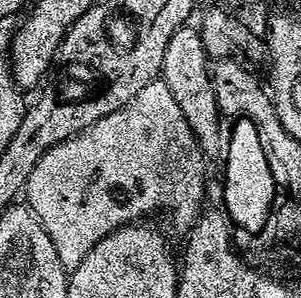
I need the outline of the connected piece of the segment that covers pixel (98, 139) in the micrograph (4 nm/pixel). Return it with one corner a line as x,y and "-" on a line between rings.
157,80
146,84
144,88
124,107
118,108
116,112
101,118
89,121
89,126
85,125
79,134
74,134
70,138
62,139
61,142
54,143
47,151
36,161
33,170
29,172
27,182
25,183
22,194
26,199
26,205
29,210
35,214
36,219
42,224
42,228
46,228
46,232
50,236
50,240
54,244
54,248
58,252
58,260
62,260
62,264
72,262
75,266
80,265
80,261
86,256
92,245
98,244
108,233
114,232
120,226
127,226
135,223
139,214
152,214
155,210
169,210
172,218
178,225
188,228
195,223
196,219
202,213
204,202
204,158
205,151
201,150
200,143
196,137
192,135
192,130
188,126
188,121
182,116
182,108
178,108
178,100
174,100
174,92
170,92
170,88
162,80

